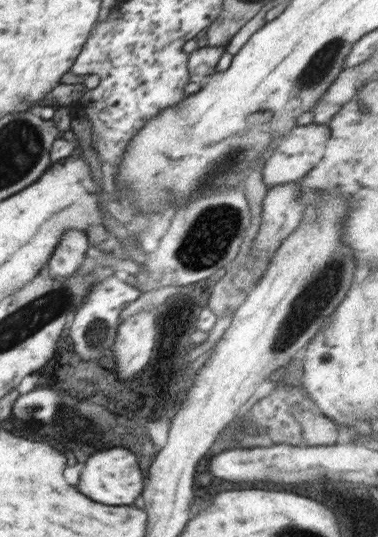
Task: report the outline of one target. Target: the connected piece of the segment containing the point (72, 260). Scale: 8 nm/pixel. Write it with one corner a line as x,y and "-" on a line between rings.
68,228
62,232
60,244
50,256
49,267
53,277
71,277
88,258
88,236
82,230

